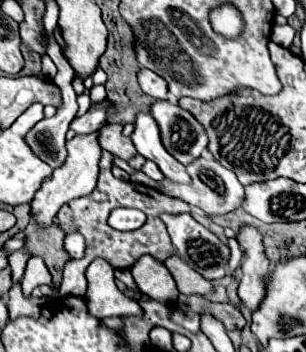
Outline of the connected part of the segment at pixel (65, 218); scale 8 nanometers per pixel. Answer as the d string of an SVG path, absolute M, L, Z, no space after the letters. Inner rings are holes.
M103 152L101 164L99 164L101 174L99 174L99 182L97 182L95 190L89 196L67 202L65 206L61 206L61 210L57 214L57 220L59 220L65 234L71 234L71 232L77 230L85 236L85 242L87 242L85 256L81 260L69 260L67 268L63 270L63 282L61 282L61 288L59 288L61 296L84 297L88 286L85 270L87 270L87 264L91 264L91 260L95 260L95 258L107 260L114 269L129 269L135 263L135 260L141 258L143 254L153 256L157 262L165 262L171 256L171 242L169 242L165 224L159 218L161 212L167 212L167 214L183 214L183 212L189 214L191 212L191 206L183 204L181 200L163 196L161 192L157 192L149 186L133 184L133 182L125 182L125 180L115 178L111 174L111 158L113 156L109 152ZM119 206L143 210L147 214L147 222L139 230L133 230L133 232L113 230L107 224L107 212L111 212Z

